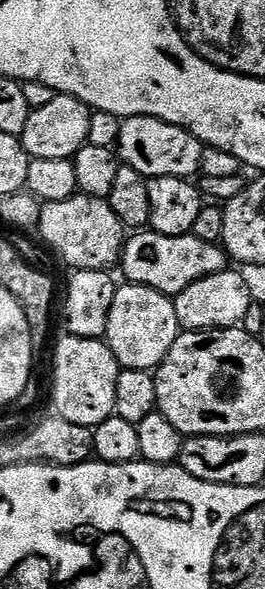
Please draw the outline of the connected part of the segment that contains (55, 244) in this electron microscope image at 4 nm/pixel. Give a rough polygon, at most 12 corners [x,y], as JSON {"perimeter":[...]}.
{"perimeter":[[108,199],[41,203],[41,239],[73,271],[109,271],[127,229]]}

